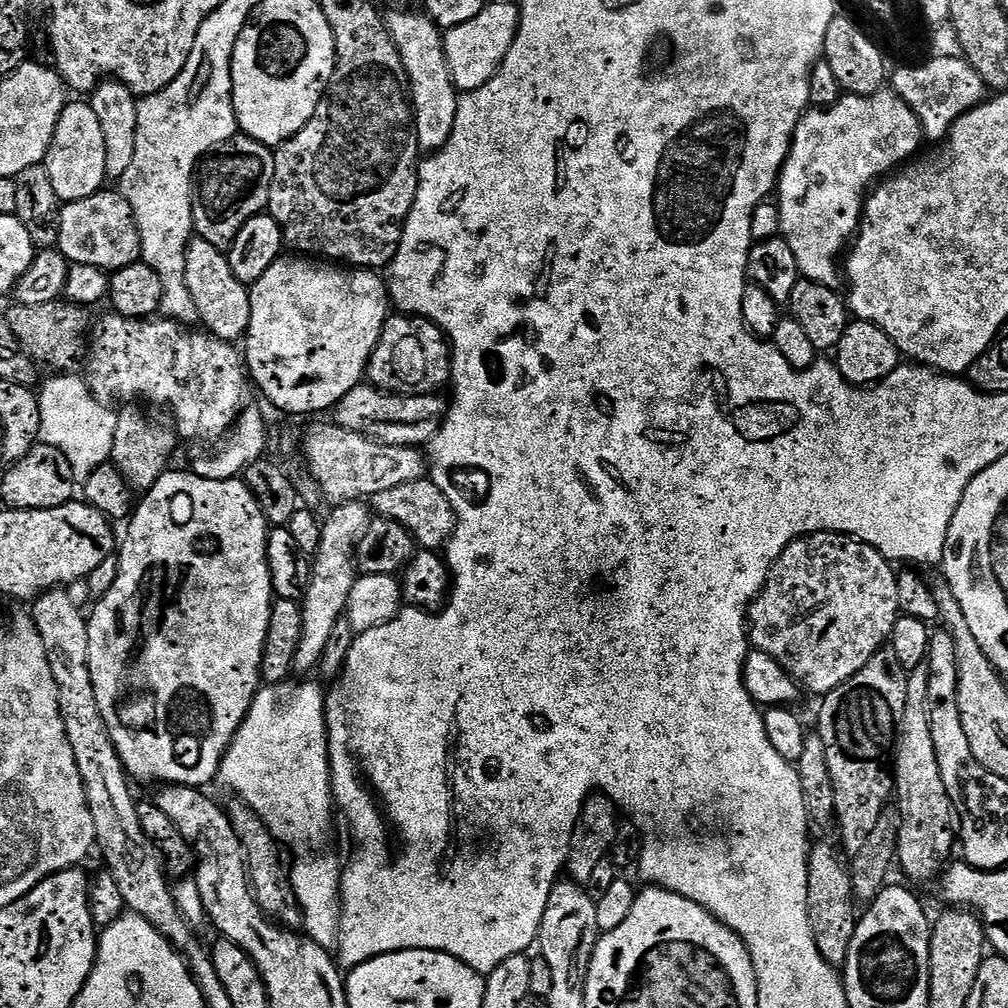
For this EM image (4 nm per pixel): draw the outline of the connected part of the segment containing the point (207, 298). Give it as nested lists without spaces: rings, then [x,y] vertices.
[[[193,239],[188,246],[186,282],[194,298],[199,321],[213,336],[220,340],[236,342],[247,333],[252,318],[252,297],[249,285],[243,284],[228,265],[227,255],[221,249],[210,246],[210,242]]]

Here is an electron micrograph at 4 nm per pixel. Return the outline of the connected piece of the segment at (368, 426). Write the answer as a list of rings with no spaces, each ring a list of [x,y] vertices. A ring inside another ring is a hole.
[[[362,382],[350,390],[337,402],[334,409],[334,422],[339,428],[354,430],[363,436],[369,436],[371,440],[377,440],[383,444],[393,444],[394,446],[424,446],[434,438],[434,434],[444,424],[444,417],[448,415],[450,407],[447,399],[443,400],[443,395],[433,394],[431,396],[396,396],[392,392],[381,392],[380,389],[372,387],[367,382]]]

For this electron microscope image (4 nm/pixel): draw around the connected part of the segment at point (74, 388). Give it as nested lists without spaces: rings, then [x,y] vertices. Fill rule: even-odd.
[[[60,376],[46,383],[44,388],[38,392],[39,412],[40,412],[40,440],[56,449],[62,449],[74,474],[78,478],[88,477],[98,466],[109,463],[116,437],[116,427],[120,422],[118,412],[112,408],[107,408],[103,404],[101,397],[93,392],[89,381],[80,376]]]

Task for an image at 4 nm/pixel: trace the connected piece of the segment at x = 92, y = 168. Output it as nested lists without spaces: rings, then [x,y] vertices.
[[[65,103],[48,151],[48,158],[44,163],[50,174],[55,193],[63,203],[92,196],[105,187],[108,174],[106,170],[107,149],[108,140],[104,136],[104,123],[92,109],[91,103]]]

